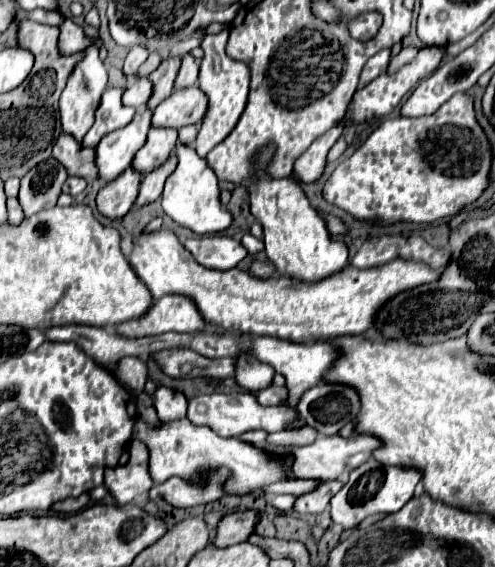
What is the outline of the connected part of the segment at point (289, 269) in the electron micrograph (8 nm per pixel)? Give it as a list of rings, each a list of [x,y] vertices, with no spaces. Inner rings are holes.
[[[261,174],[249,188],[251,192],[251,214],[263,226],[265,252],[269,262],[281,276],[291,276],[301,282],[321,282],[331,274],[343,270],[349,262],[348,248],[343,240],[333,238],[327,230],[327,222],[321,214],[311,208],[303,190],[297,182],[283,178],[271,180]]]

